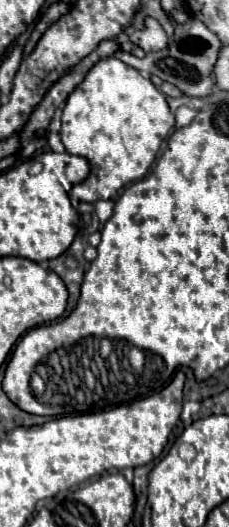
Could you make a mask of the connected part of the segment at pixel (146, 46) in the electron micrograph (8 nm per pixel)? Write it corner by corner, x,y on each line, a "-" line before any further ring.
147,17
145,19
145,31
137,31
137,29
129,29
129,39
131,43
135,43
137,47
141,47
145,53
151,53
151,51
159,51
163,47
167,47
167,35
165,31
161,29
159,21
157,19
151,19

